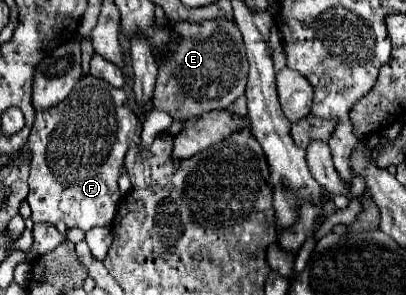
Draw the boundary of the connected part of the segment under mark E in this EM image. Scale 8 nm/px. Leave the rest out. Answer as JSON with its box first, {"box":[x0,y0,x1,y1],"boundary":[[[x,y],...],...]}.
{"box":[154,18,248,122],"boundary":[[[216,18],[208,22],[178,22],[172,26],[182,38],[158,64],[158,82],[154,90],[154,108],[170,114],[174,122],[186,122],[198,114],[226,110],[236,98],[244,96],[248,78],[248,60],[242,34],[234,20]]]}

